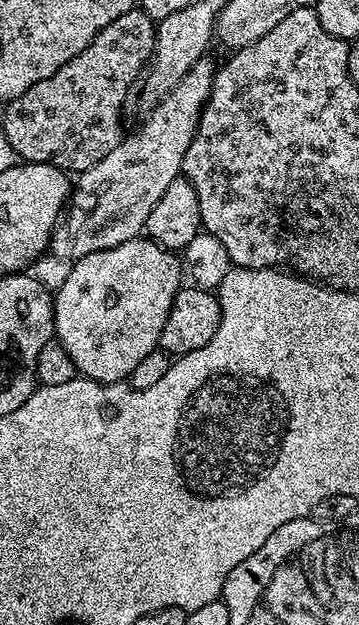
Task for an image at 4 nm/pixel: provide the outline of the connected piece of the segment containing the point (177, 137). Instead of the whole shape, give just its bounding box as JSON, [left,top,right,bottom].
[51,58,217,262]

